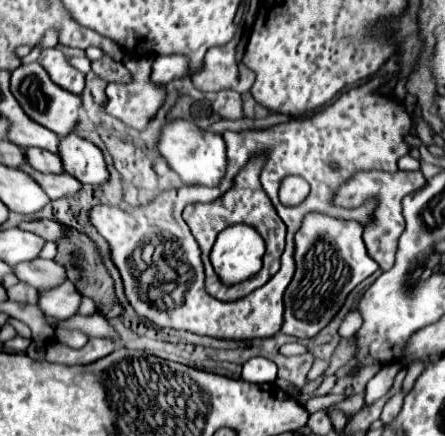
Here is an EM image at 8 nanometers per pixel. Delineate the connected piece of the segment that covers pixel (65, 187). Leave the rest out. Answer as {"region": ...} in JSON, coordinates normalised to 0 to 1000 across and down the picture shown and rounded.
{"region":[[[65,376],[52,381],[47,390],[79,404],[79,413],[92,422],[92,431],[115,459],[133,459],[142,450],[169,450],[169,440],[187,431],[182,417],[169,413],[160,399],[97,399],[97,394],[79,394]]]}

